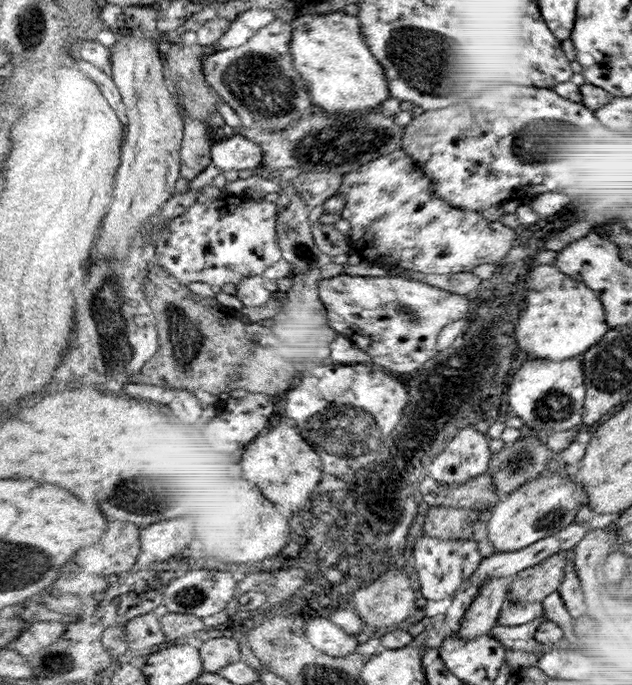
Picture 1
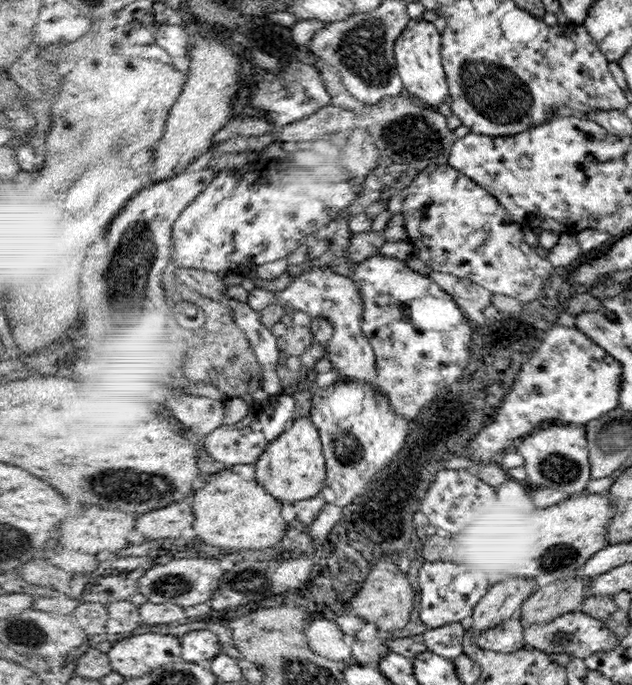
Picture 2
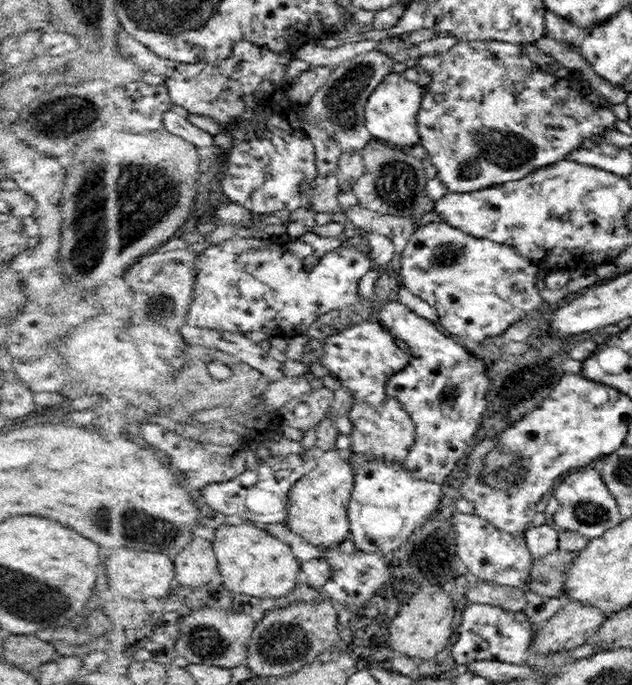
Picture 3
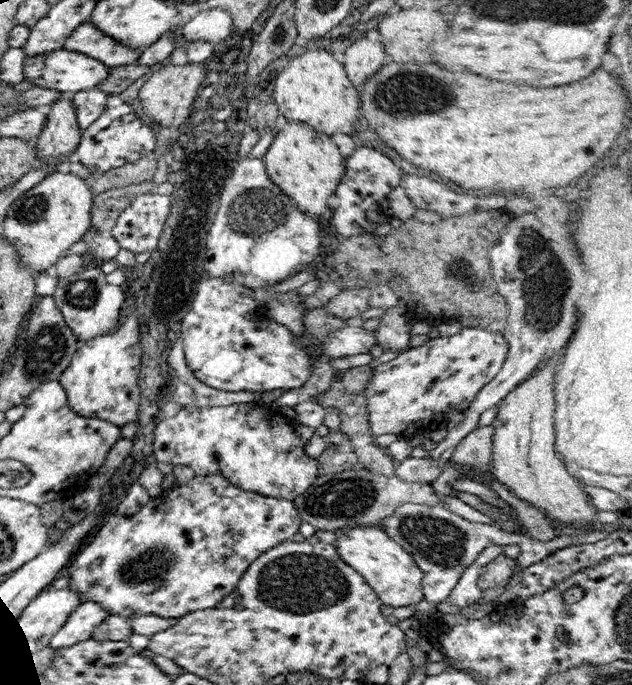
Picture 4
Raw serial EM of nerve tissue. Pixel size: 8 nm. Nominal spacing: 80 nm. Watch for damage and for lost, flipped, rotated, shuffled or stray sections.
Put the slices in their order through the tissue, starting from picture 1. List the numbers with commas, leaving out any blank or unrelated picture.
1, 4, 2, 3

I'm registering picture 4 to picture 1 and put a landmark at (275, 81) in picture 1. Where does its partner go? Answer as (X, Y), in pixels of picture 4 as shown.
(418, 537)

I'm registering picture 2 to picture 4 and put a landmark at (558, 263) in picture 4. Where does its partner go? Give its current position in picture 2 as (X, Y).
(106, 302)

